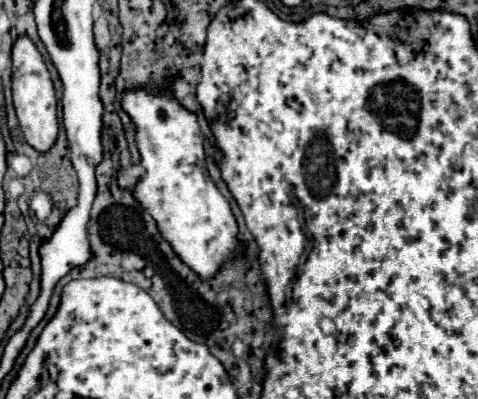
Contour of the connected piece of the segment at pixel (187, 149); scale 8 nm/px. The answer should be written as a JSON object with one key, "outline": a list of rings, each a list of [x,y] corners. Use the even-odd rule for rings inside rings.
{"outline":[[[161,88],[125,92],[123,108],[137,128],[135,138],[141,152],[141,166],[147,170],[135,188],[135,198],[157,220],[161,234],[173,246],[175,254],[203,280],[213,278],[221,264],[233,252],[239,252],[243,244],[237,240],[237,222],[231,206],[211,182],[205,168],[197,116],[185,110],[169,92],[161,92]]]}

